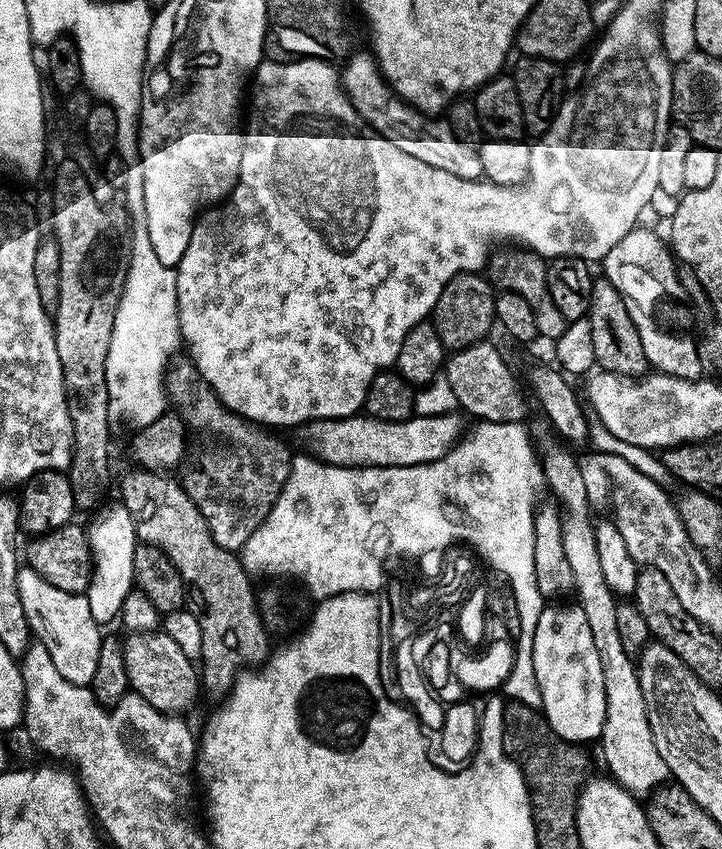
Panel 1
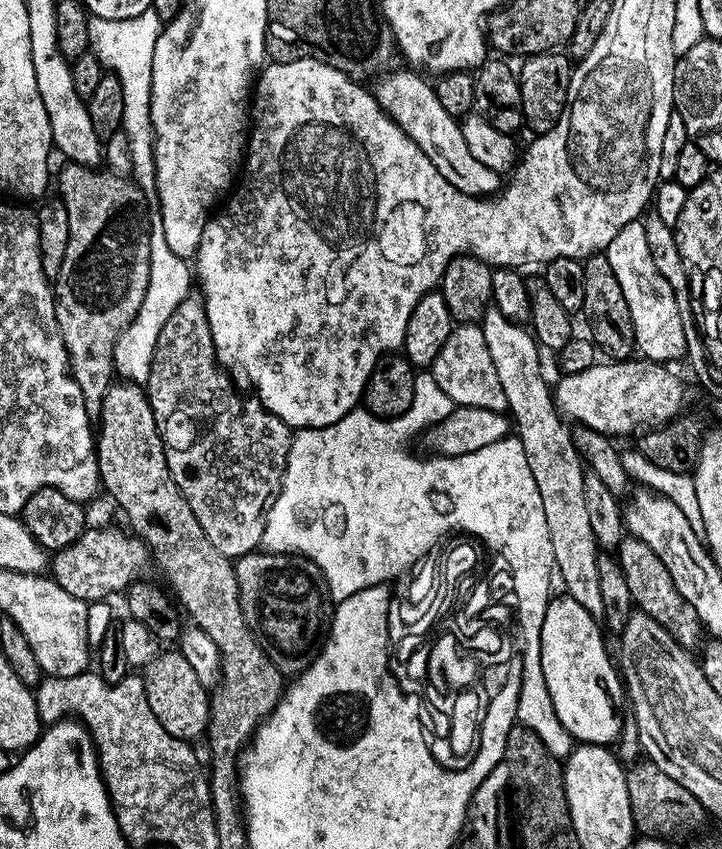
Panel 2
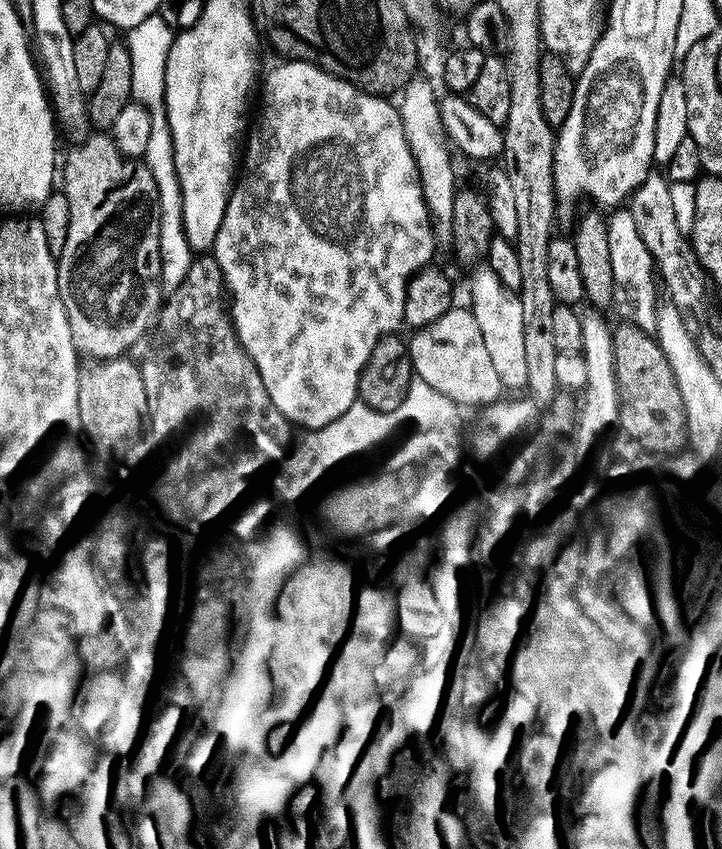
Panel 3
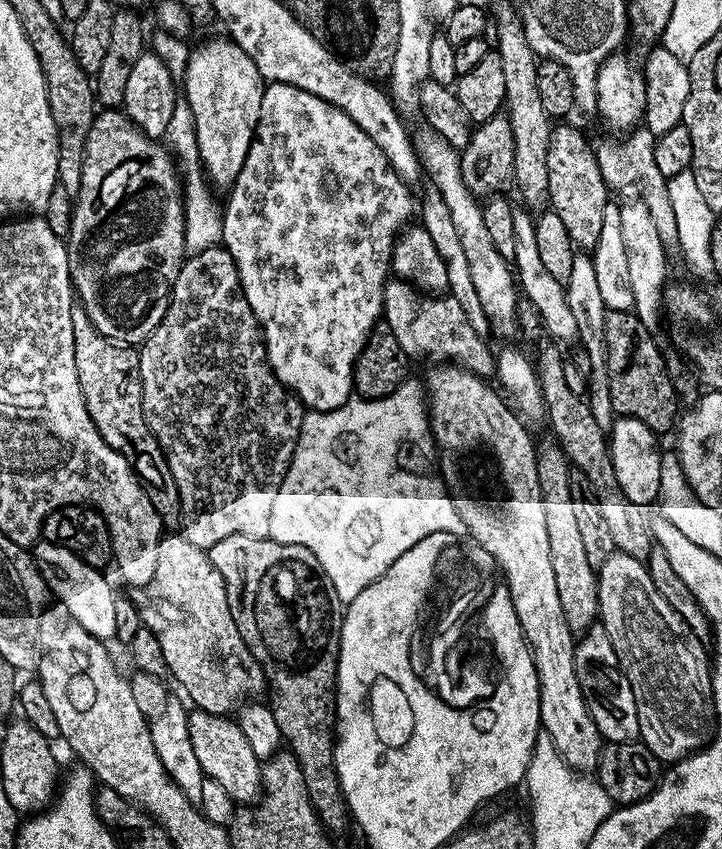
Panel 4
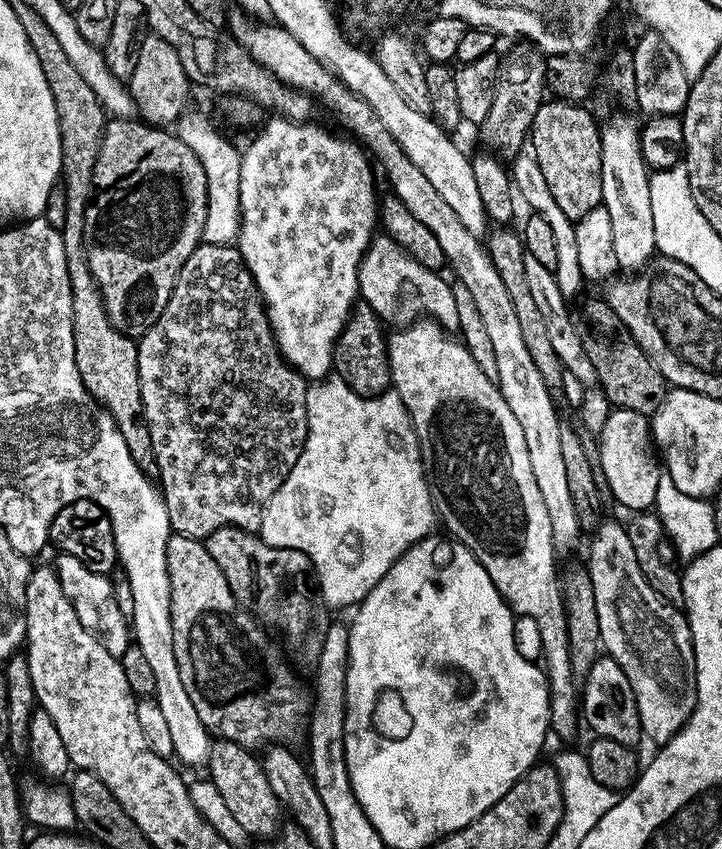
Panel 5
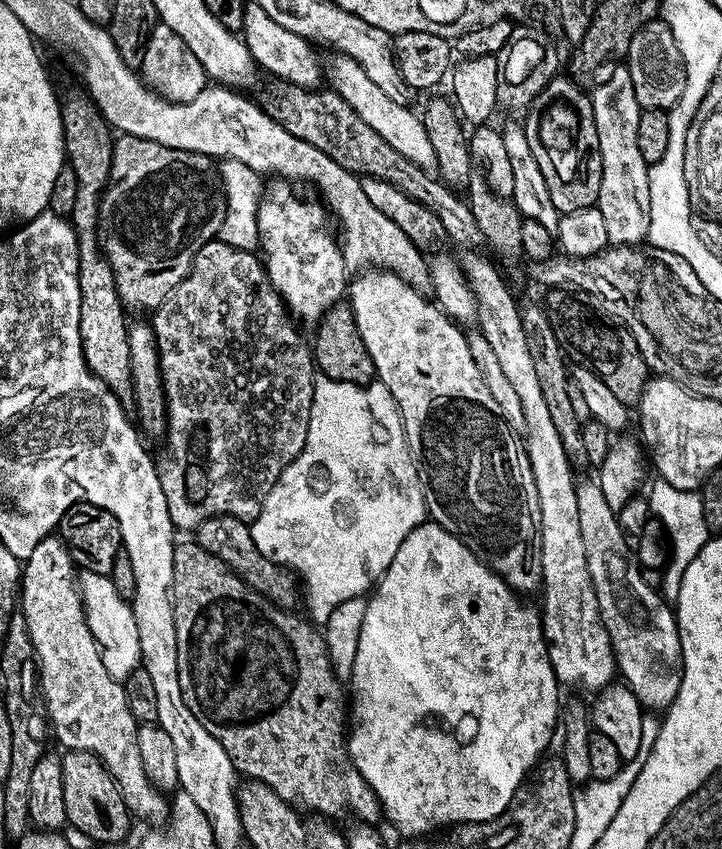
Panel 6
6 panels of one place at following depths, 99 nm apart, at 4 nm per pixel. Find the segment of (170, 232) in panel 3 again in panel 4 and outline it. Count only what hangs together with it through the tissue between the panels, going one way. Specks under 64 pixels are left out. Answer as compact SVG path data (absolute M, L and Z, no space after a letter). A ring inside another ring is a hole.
M187 106L177 107L173 117L170 118L169 125L166 126L162 140L165 145L171 146L174 149L175 155L182 161L185 253L188 256L193 256L207 248L217 247L222 240L222 208L219 203L216 205L216 200L212 197L213 189L208 187L207 181L202 175L202 168L198 163L196 131L194 130L192 115ZM182 159L184 159L184 164Z

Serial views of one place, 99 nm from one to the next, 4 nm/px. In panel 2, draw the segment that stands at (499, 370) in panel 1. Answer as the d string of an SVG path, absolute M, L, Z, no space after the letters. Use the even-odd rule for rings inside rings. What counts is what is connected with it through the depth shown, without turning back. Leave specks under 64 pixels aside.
M457 323L450 338L446 338L446 346L438 350L438 358L434 358L430 371L434 382L442 386L443 392L451 398L453 405L462 408L478 406L482 410L508 412L506 390L502 390L502 382L498 382L490 349L486 347L484 329L479 323Z

